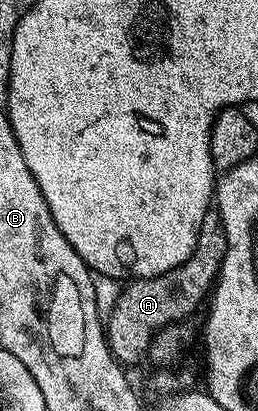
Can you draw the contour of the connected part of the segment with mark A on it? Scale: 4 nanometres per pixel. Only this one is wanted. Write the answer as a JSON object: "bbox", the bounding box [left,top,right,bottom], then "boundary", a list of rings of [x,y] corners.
{"bbox":[105,211,225,361],"boundary":[[[209,211],[201,223],[201,231],[197,235],[197,243],[193,247],[193,255],[185,259],[173,271],[165,271],[165,275],[156,277],[140,277],[130,282],[131,286],[124,288],[119,299],[111,309],[105,321],[107,345],[116,361],[139,361],[148,356],[151,340],[155,333],[165,326],[178,321],[186,322],[187,317],[199,304],[208,300],[219,279],[219,268],[225,259],[225,231],[223,220],[218,212]]]}

